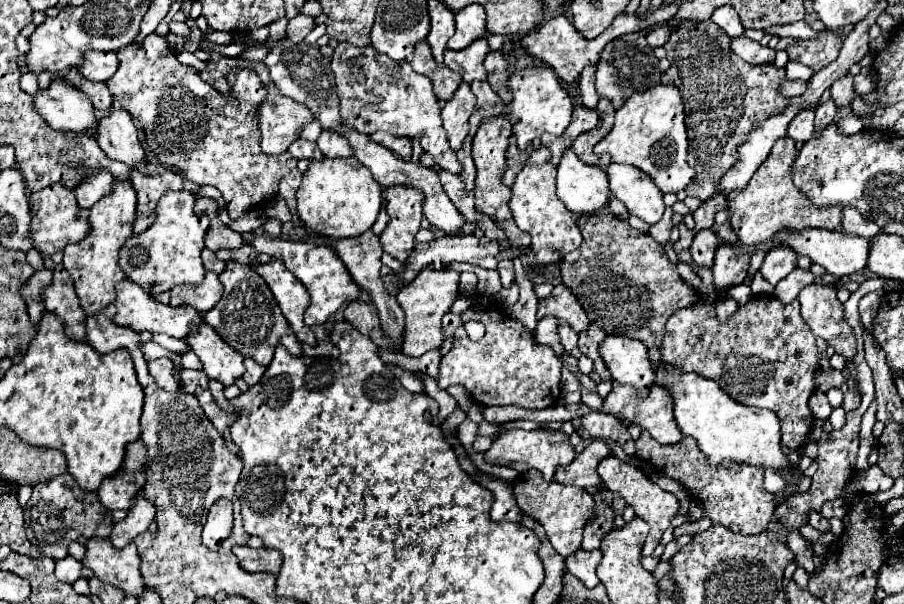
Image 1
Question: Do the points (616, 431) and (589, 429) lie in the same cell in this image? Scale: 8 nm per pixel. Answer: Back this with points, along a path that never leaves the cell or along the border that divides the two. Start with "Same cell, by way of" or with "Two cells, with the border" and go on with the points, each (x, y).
Same cell, by way of (605, 419)

